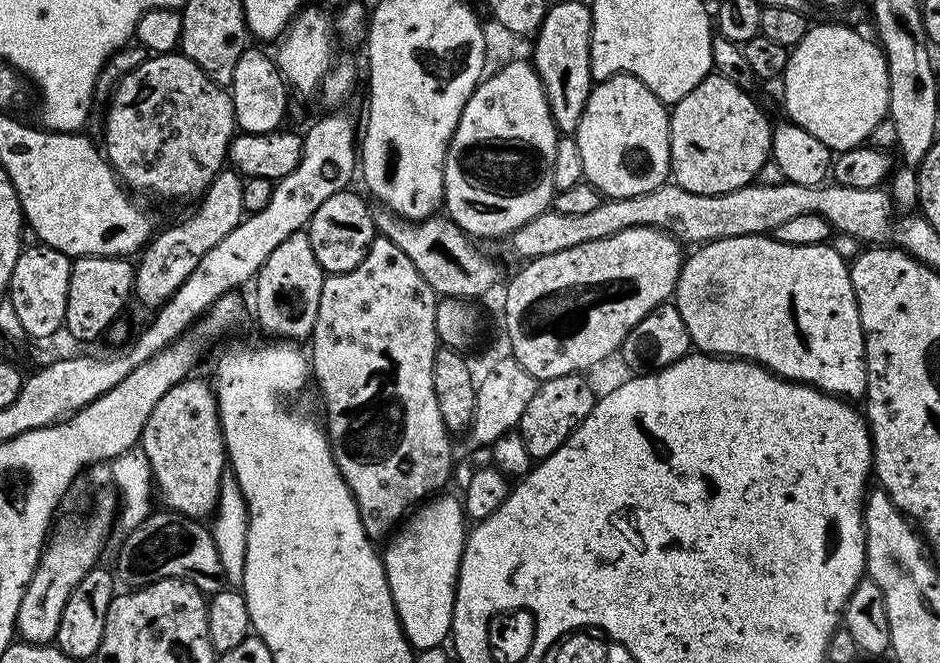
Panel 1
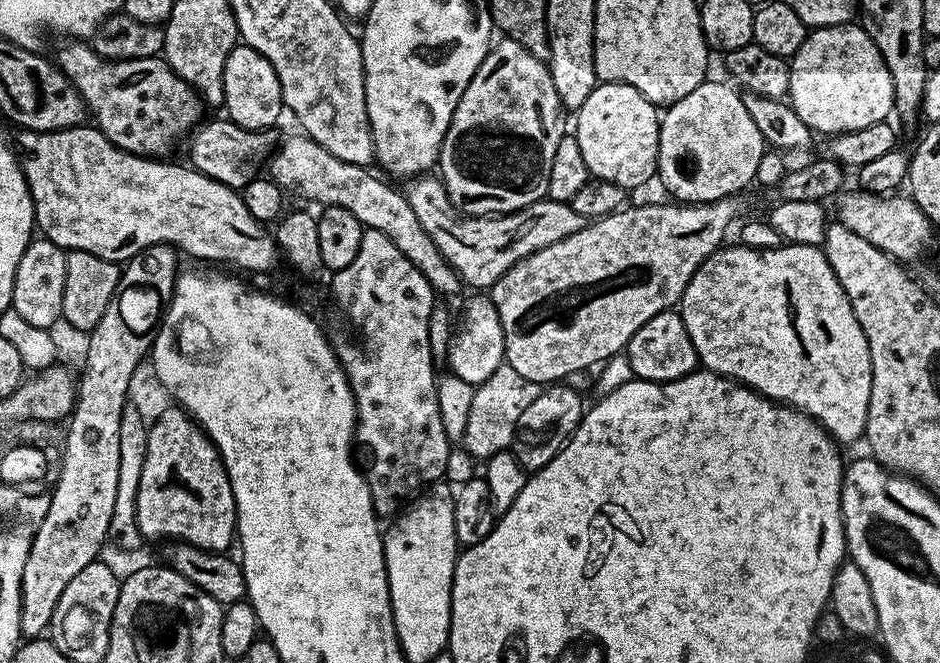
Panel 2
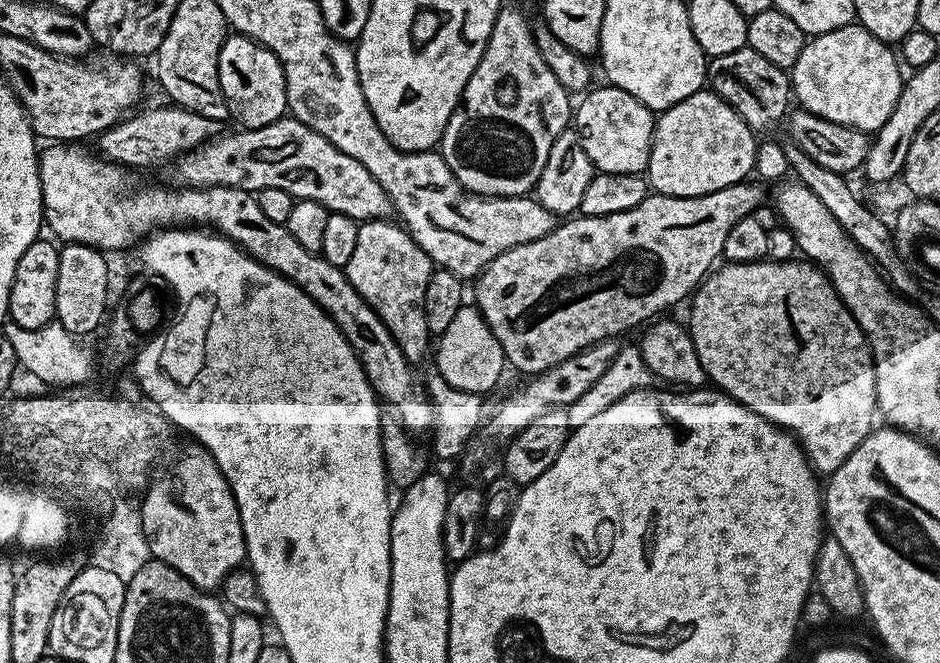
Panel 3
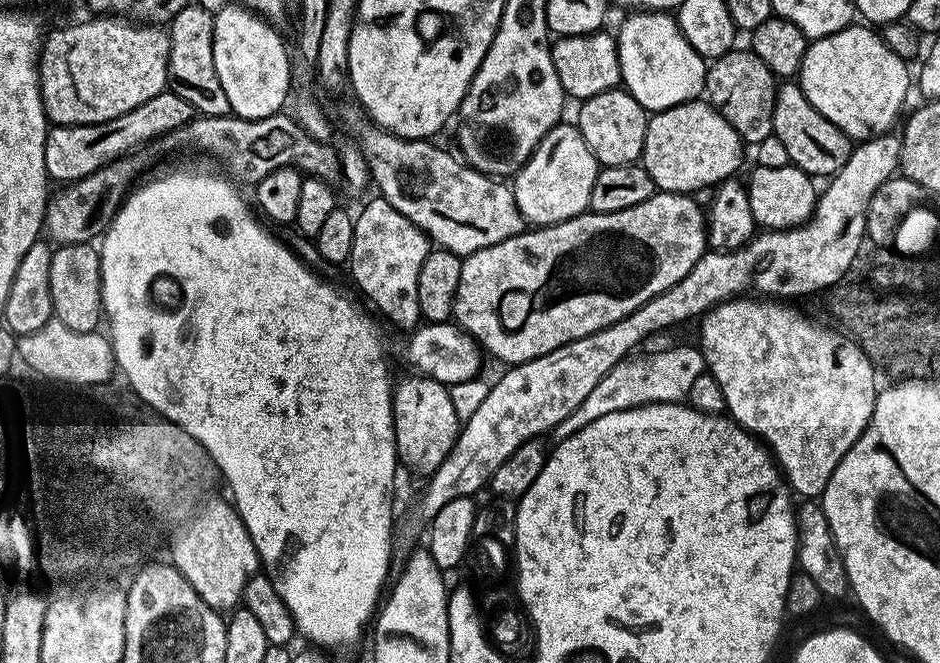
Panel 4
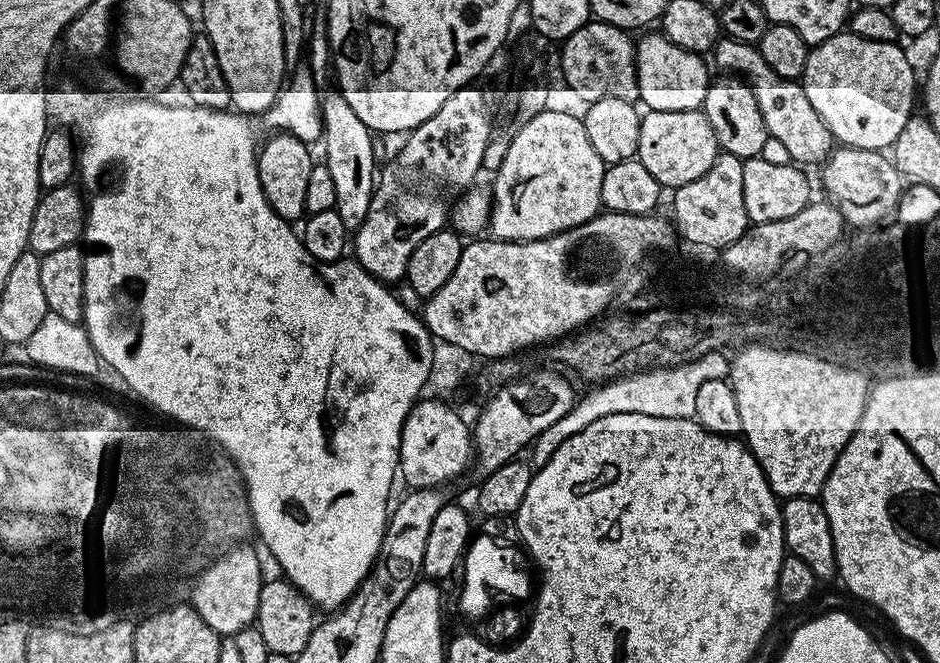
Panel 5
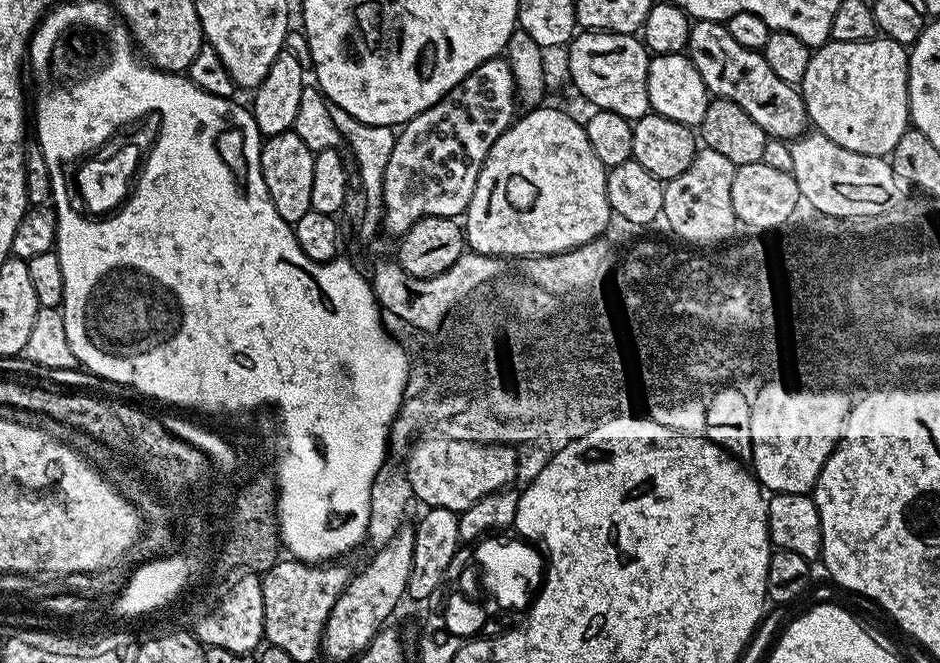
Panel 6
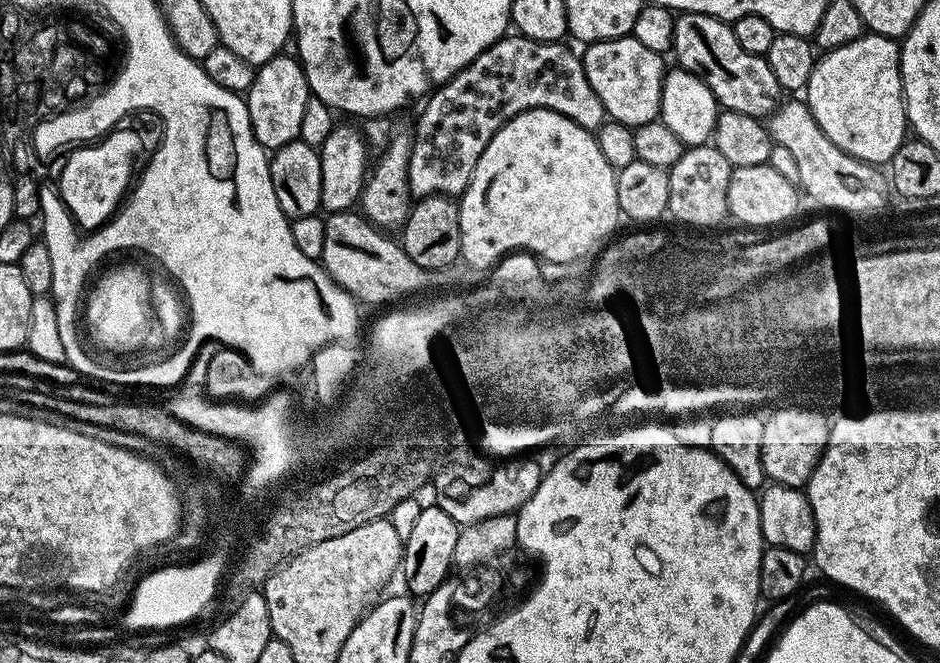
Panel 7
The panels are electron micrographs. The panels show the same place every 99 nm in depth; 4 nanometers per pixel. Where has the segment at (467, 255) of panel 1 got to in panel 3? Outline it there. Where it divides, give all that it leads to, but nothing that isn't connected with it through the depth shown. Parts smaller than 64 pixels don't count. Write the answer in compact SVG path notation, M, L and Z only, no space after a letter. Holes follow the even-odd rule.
M283 116L264 127L254 129L239 129L234 134L225 133L214 137L204 145L197 145L179 156L175 161L176 176L187 187L212 187L228 185L231 188L244 189L255 193L267 187L277 187L286 191L297 200L316 201L326 206L329 212L341 212L357 222L366 220L382 220L393 215L394 209L386 190L378 186L374 174L362 166L362 162L354 162L350 154L342 154L338 146L334 146L322 134L312 130L293 116Z

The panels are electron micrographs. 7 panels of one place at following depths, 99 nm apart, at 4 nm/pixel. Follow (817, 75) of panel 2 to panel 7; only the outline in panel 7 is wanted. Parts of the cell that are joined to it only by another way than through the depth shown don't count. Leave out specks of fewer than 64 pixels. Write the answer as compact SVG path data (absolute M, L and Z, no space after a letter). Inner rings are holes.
M865 34L846 46L838 46L838 50L823 53L810 74L806 103L812 112L812 119L818 122L834 146L867 164L887 165L906 139L904 128L906 132L909 127L900 77L900 44L891 36Z

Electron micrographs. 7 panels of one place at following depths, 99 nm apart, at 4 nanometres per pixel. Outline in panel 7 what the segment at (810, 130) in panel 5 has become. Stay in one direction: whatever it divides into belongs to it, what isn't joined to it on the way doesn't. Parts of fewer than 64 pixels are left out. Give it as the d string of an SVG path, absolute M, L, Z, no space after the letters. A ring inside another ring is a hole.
M681 12L674 22L672 52L679 67L706 82L721 109L768 118L782 103L778 78L774 78L767 59L746 54L738 46L738 38L734 38L731 23L697 12Z

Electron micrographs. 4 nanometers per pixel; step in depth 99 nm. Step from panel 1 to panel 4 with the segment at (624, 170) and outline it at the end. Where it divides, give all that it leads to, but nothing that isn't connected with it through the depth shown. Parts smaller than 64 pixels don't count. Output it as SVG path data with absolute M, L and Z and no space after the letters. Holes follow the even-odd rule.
M613 90L592 96L579 105L578 127L597 165L622 166L637 163L644 154L649 113L626 90Z

